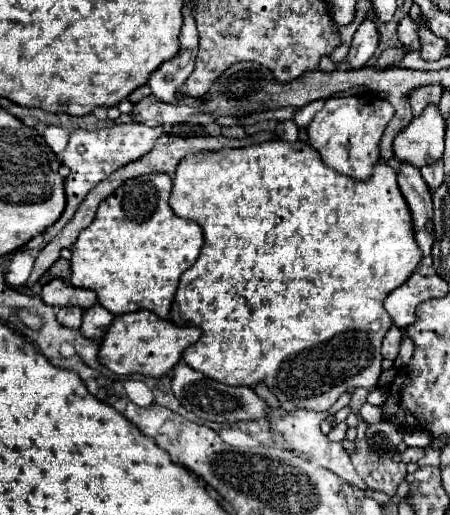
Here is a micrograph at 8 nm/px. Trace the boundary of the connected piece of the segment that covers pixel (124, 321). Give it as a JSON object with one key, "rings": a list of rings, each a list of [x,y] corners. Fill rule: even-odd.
{"rings":[[[137,310],[115,316],[101,342],[99,358],[101,364],[105,364],[117,376],[143,374],[151,378],[161,378],[179,364],[183,350],[195,344],[199,338],[201,338],[201,330],[197,326],[177,326],[171,320],[155,316],[155,312]]]}

